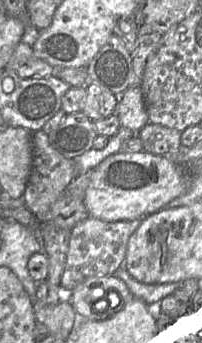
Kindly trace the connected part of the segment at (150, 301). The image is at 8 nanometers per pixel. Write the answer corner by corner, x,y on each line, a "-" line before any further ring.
124,262
113,274
121,279
134,297
145,302
151,309
160,306
160,301
178,288
178,282
164,284
145,284
135,280
127,271

